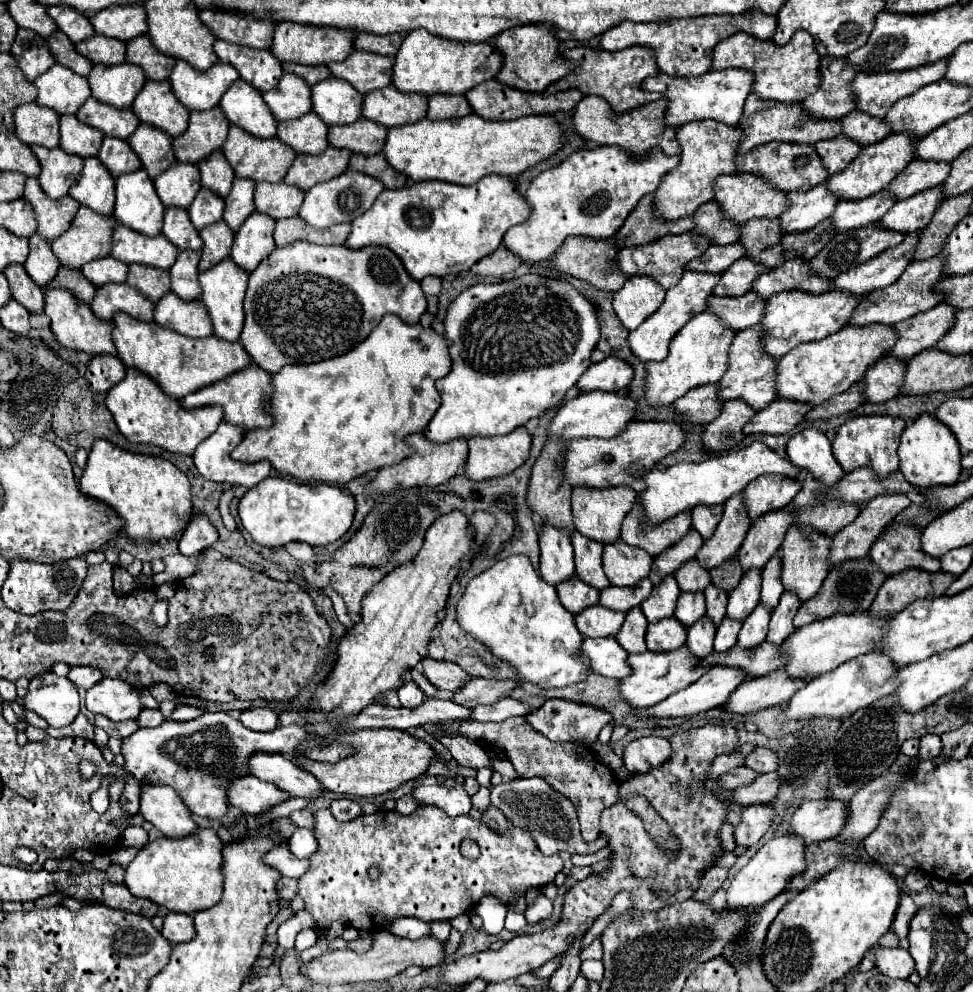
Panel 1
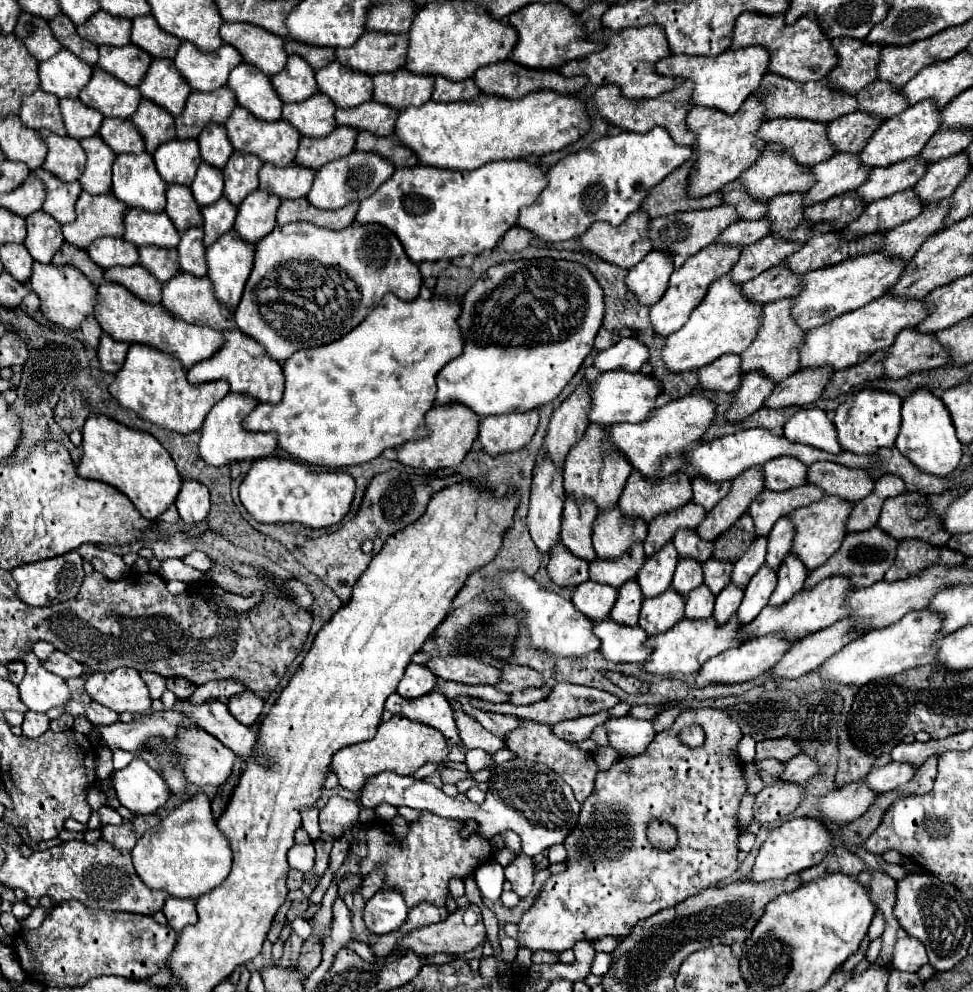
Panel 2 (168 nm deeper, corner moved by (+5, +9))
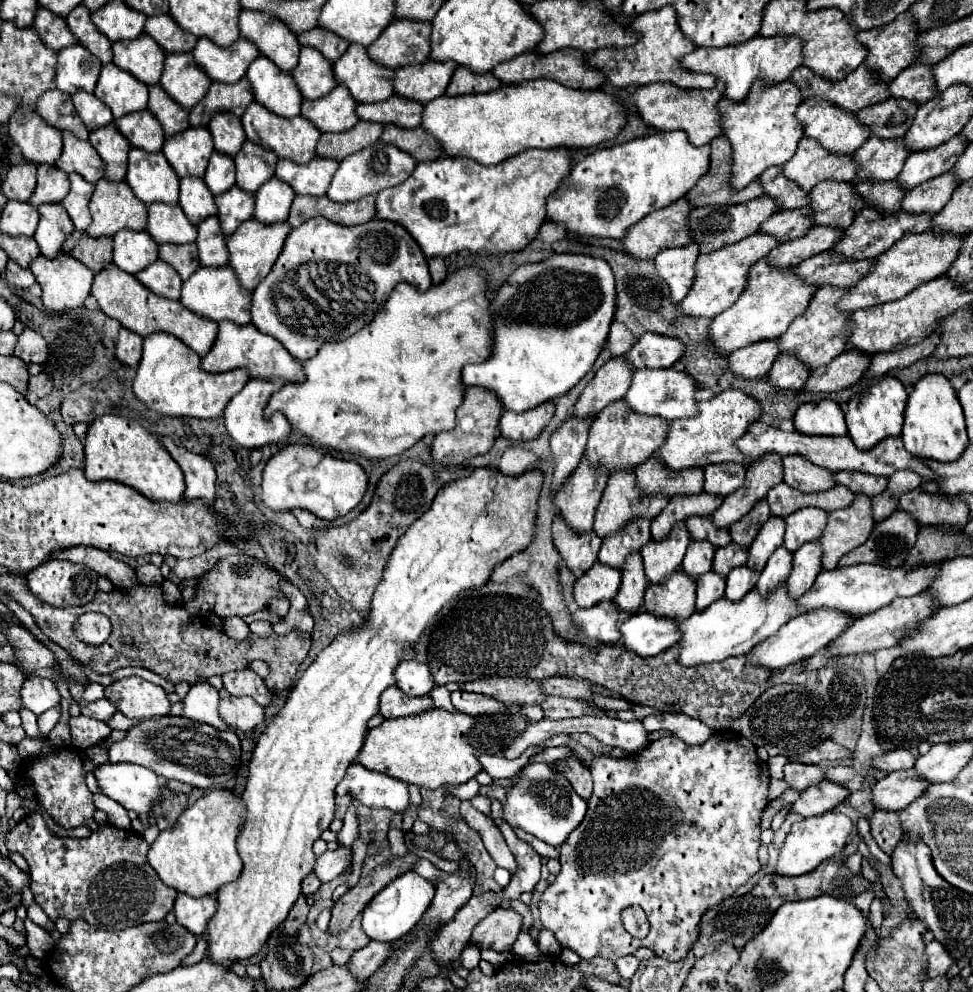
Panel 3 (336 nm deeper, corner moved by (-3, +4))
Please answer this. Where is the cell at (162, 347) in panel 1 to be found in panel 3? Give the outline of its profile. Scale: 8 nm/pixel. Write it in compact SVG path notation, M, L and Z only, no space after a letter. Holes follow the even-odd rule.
M109 264L103 272L95 276L91 294L95 296L103 314L119 320L123 328L139 336L149 336L155 332L173 334L175 338L183 340L185 346L197 352L199 358L203 358L217 340L217 330L219 330L217 324L211 324L211 320L199 320L199 316L191 316L191 312L187 312L187 308L183 308L179 302L155 296L151 290L145 290L143 284L139 284L133 274L115 268L115 264Z

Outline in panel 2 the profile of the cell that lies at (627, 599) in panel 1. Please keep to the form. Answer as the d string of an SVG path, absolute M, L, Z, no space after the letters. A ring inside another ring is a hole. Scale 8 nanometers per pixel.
M637 543L631 547L631 551L627 551L627 555L621 555L619 559L593 559L589 563L589 579L621 587L625 581L637 577L637 571L643 563L645 551L643 545Z

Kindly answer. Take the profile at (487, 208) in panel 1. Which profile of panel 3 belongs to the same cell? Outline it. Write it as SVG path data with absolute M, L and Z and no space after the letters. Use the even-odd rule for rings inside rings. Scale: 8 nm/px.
M567 150L559 152L521 152L519 156L507 158L497 166L481 166L473 160L447 160L447 156L435 162L417 164L413 174L399 186L387 188L375 198L377 218L401 224L421 246L427 258L447 258L469 250L479 252L517 252L523 250L537 234L543 220L543 204L551 192L561 184L561 178L571 170L571 158Z

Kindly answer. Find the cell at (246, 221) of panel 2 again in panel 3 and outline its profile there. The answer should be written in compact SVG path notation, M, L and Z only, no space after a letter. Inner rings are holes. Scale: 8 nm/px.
M271 178L255 194L253 218L261 224L267 224L267 226L285 222L289 216L289 208L291 208L293 198L295 198L295 194L291 192L291 188L287 188L287 184Z

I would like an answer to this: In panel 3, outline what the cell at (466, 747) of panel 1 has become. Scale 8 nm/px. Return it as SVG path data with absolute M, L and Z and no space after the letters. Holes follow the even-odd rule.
M387 688L387 692L383 692L381 696L381 706L379 712L385 718L405 718L405 716L415 716L427 710L433 710L433 700L429 696L421 696L421 698L409 698L403 696L403 692L399 692L399 688Z

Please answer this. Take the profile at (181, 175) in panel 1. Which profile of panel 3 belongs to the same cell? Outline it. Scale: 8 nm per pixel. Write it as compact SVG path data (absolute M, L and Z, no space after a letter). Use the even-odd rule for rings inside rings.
M187 128L185 132L165 140L163 154L179 178L203 178L209 156L213 154L211 134L207 128Z

